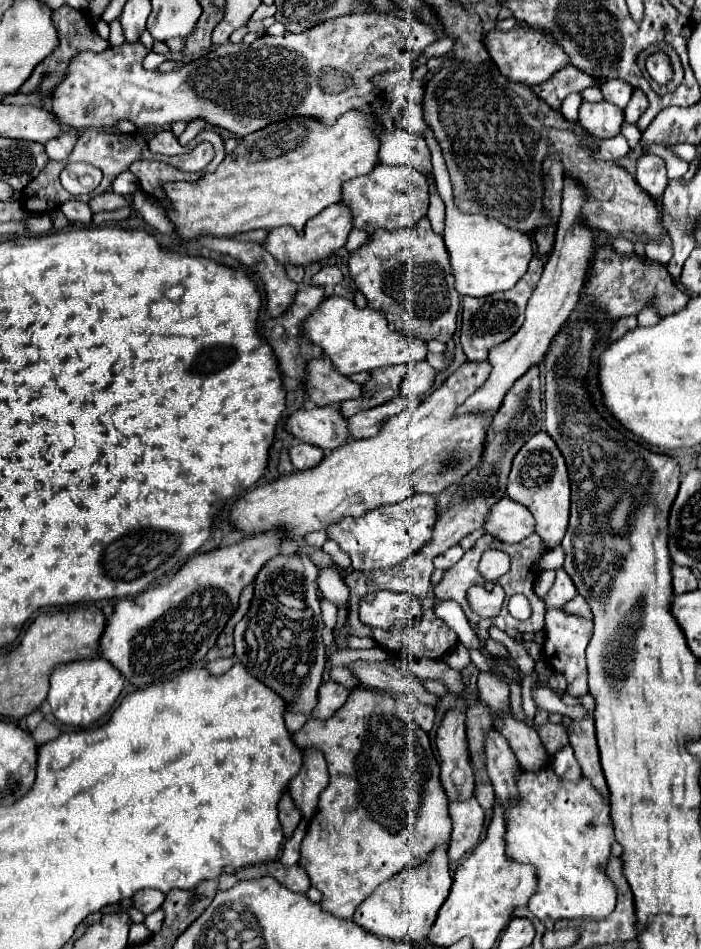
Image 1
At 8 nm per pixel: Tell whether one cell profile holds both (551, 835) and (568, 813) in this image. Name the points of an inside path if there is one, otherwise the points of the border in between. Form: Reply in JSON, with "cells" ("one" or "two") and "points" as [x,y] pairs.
{"cells":"one","points":[[548,822]]}

